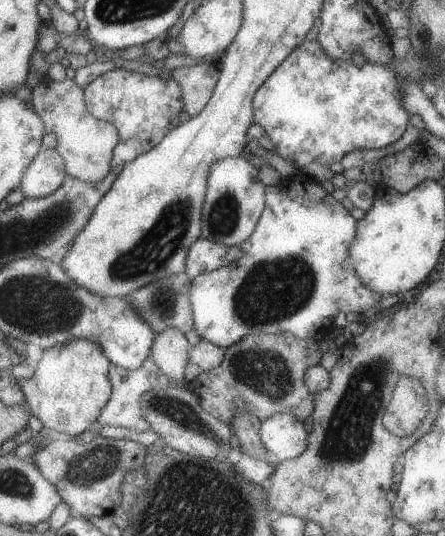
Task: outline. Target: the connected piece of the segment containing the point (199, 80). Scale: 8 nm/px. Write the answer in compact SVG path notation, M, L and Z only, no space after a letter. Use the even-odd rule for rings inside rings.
M199 62L195 66L171 70L171 77L181 86L181 102L187 114L195 117L203 111L213 95L219 76L218 62Z

